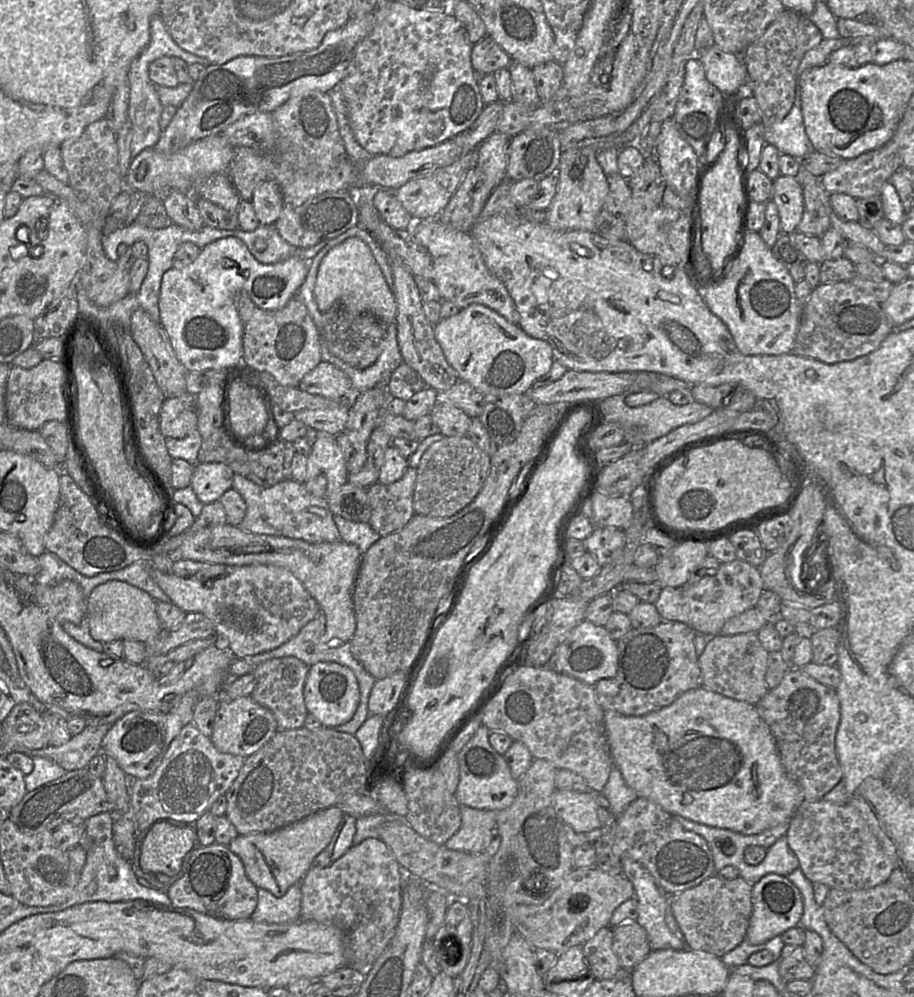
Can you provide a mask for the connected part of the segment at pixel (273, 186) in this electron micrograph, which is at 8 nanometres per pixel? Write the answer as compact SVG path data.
M264 181L255 188L251 203L262 225L275 224L285 206L282 190L276 181Z

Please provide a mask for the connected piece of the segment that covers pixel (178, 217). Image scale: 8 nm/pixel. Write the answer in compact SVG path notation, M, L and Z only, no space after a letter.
M171 192L163 201L165 213L172 223L190 231L204 226L203 219L196 207L195 198L181 192Z

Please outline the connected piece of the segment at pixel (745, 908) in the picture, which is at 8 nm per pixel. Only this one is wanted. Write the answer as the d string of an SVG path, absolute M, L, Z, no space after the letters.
M715 874L695 887L670 896L670 905L686 947L721 958L746 937L752 915L752 888L742 877L725 879Z

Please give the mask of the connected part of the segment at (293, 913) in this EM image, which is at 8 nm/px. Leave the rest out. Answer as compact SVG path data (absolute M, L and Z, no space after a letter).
M300 883L294 884L283 897L276 897L258 888L257 907L250 919L257 923L292 923L300 920L302 892Z

